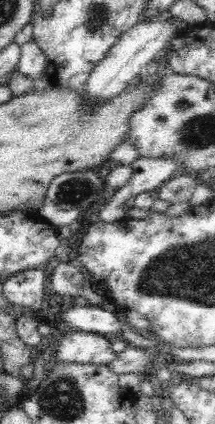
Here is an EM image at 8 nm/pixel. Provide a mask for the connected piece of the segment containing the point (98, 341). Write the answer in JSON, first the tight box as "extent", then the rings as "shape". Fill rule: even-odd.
{"extent":[55,330,116,365],"shape":[[[71,330],[55,346],[55,362],[106,365],[116,355],[109,349],[111,339],[101,334]]]}

